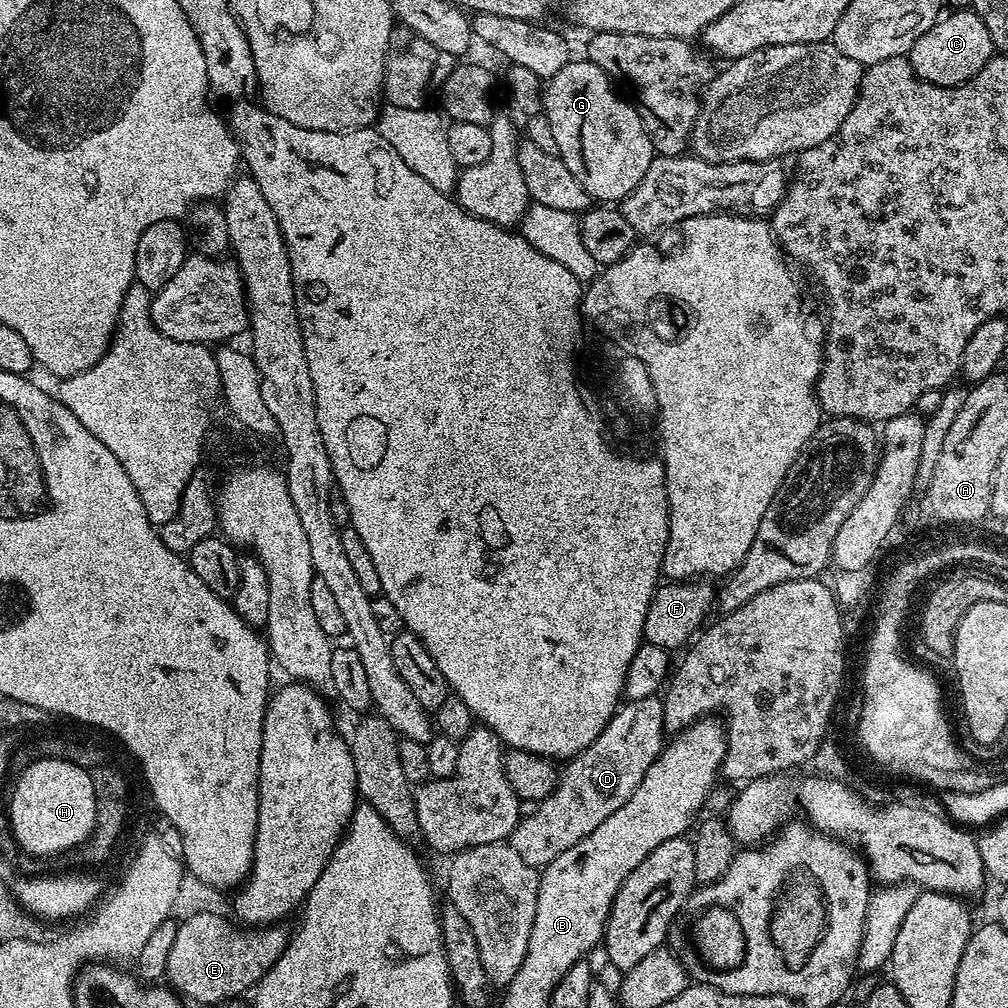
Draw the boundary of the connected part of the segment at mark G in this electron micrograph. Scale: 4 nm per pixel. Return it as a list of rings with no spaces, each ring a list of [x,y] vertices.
[[[573,58],[568,61],[558,74],[554,74],[544,84],[544,107],[542,115],[550,122],[550,130],[554,133],[554,142],[558,142],[556,155],[566,162],[566,170],[582,182],[582,190],[596,202],[619,202],[642,182],[646,170],[650,170],[650,162],[654,155],[652,139],[646,130],[644,120],[636,113],[633,104],[614,87],[612,79],[594,62],[587,58]]]

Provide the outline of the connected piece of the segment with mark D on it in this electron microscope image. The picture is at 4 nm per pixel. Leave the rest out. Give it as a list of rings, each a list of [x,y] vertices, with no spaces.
[[[655,695],[623,703],[608,720],[602,734],[586,750],[567,761],[555,790],[533,807],[532,815],[521,817],[508,843],[532,868],[538,870],[548,865],[629,800],[665,743],[661,697]]]

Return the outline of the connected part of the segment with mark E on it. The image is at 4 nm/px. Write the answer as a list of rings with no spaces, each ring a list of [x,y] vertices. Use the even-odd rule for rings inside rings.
[[[216,910],[196,913],[181,919],[176,924],[174,944],[170,946],[170,956],[166,958],[166,980],[183,999],[196,1004],[220,1004],[224,996],[240,996],[244,991],[255,989],[260,979],[282,958],[288,945],[289,929],[279,923],[267,926],[241,926],[239,923],[219,916]]]

